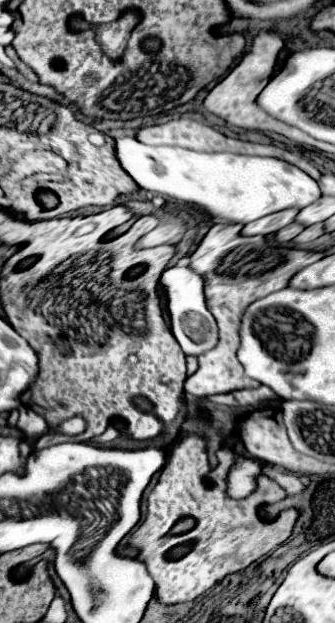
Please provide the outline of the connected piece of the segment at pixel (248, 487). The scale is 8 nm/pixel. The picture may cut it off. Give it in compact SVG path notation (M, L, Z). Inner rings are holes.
M234 453L234 465L228 471L228 489L226 495L230 499L242 501L258 487L258 477L262 475L264 463L240 453Z

